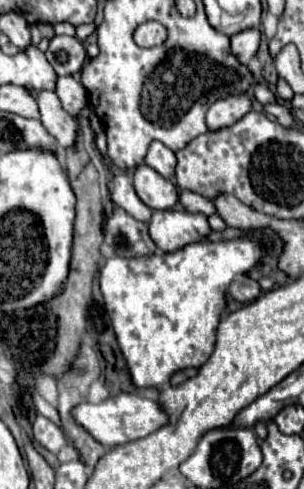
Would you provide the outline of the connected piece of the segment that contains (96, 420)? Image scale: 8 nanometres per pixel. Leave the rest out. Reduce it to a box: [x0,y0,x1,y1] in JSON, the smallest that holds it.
[73,393,167,447]

